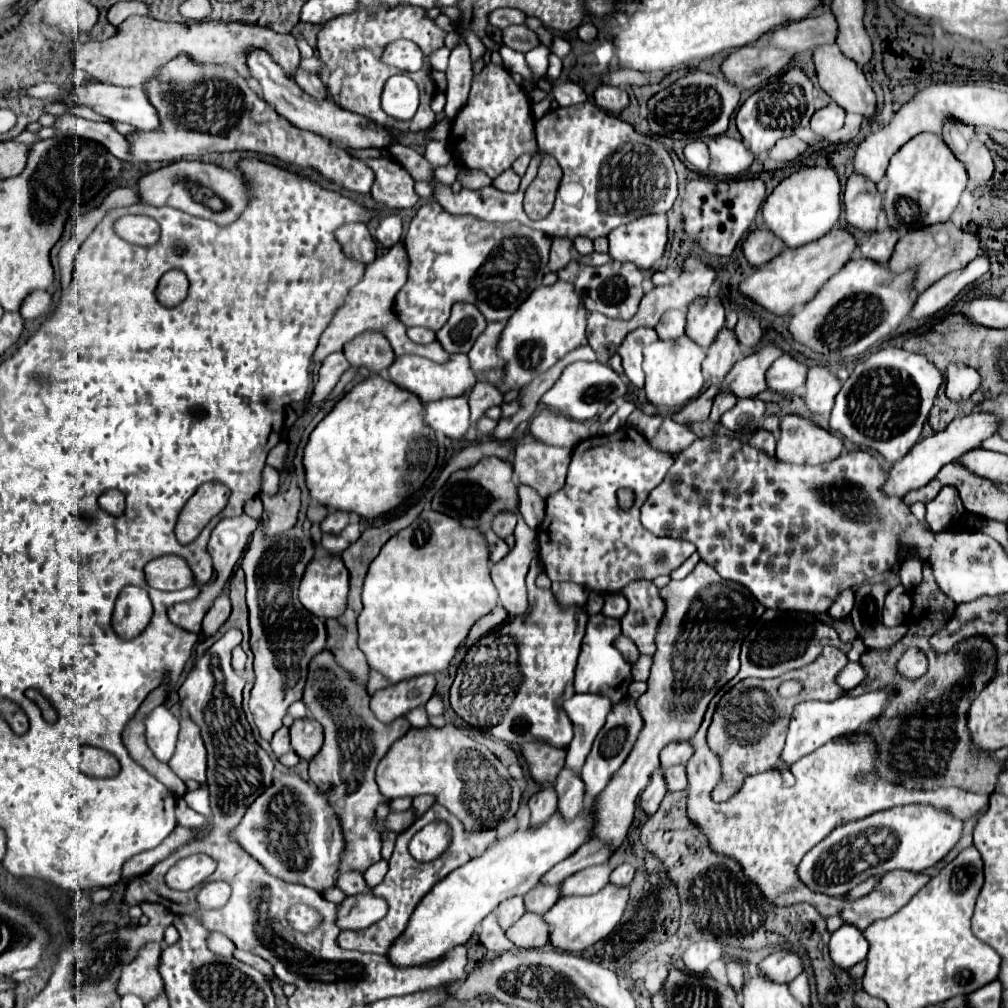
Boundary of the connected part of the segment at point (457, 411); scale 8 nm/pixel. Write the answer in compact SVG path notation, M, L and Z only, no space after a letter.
M464 396L426 402L424 410L426 410L424 420L428 426L434 428L439 447L444 446L442 442L446 436L460 440L470 428L470 408Z

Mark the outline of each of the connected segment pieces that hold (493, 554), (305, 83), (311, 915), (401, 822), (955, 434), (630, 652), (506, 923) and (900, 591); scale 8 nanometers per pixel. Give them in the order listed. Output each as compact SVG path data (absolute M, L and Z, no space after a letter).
M486 530L484 534L486 534L486 540L490 544L490 562L496 564L498 560L502 560L502 556L506 556L510 552L510 548L500 536L496 536L494 530Z
M298 66L296 72L294 72L294 80L296 80L296 84L298 84L306 94L310 94L312 98L316 98L316 100L328 98L326 88L324 88L324 84L320 84L320 78L318 78L316 74L306 72L304 68Z
M298 904L296 908L290 908L288 922L300 932L310 932L320 922L320 916L318 916L318 912L314 908Z
M408 808L404 812L392 812L386 820L386 826L382 826L378 820L376 820L376 828L382 832L384 828L394 828L394 832L402 832L406 830L408 826L412 826L416 820L416 810L414 808Z
M980 412L980 414L968 414L968 416L954 418L948 424L946 430L936 432L934 436L916 442L910 448L910 452L892 466L892 470L888 472L888 482L884 486L884 492L890 494L890 496L904 496L910 490L916 490L916 488L926 486L938 474L938 470L944 464L958 460L964 452L970 452L970 450L980 448L980 444L986 438L998 434L998 430L1000 430L1000 418L996 414L990 414L990 412Z
M620 634L620 638L616 638L614 642L616 642L616 648L620 648L620 654L622 654L630 664L634 664L634 662L638 660L640 652L638 652L636 644L632 644L632 640L628 640L624 634Z
M514 896L512 900L506 900L498 906L498 924L502 930L508 930L520 916L524 914L524 900L520 896Z
M898 584L894 586L888 594L886 594L886 604L884 604L884 624L886 626L896 626L896 624L902 624L908 614L910 614L910 608L912 608L912 600L910 600L910 592Z

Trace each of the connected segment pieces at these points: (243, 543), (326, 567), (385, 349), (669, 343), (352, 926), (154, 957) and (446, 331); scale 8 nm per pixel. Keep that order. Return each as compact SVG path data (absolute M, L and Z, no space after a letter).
M242 514L236 518L222 518L218 526L212 530L212 538L208 544L208 552L214 562L216 578L228 580L238 564L244 548L248 546L258 522L250 516Z
M324 554L308 564L298 588L298 598L308 612L320 618L334 618L346 610L348 590L350 574L342 558Z
M378 330L374 332L362 332L354 340L350 340L342 348L346 360L350 366L364 366L374 374L386 372L386 368L394 362L394 352L392 346L388 344L386 336Z
M686 334L676 340L656 340L644 348L644 372L646 372L646 398L652 404L668 406L668 408L682 408L690 400L694 400L702 386L702 360L706 358L706 350L692 342Z
M362 892L356 896L348 896L340 902L336 914L336 926L342 930L360 930L368 928L388 912L388 904L384 900L372 896L372 892Z
M146 944L140 950L140 956L124 966L122 978L118 982L118 994L134 994L144 1004L156 1000L164 992L162 978L158 974L158 960L160 960L160 944Z
M454 304L452 316L442 330L436 332L440 344L448 354L470 352L476 338L484 332L486 318L472 304Z

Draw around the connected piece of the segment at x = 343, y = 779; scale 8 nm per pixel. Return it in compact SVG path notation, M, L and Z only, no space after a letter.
M324 648L310 660L308 682L304 686L304 704L308 706L312 718L316 718L324 728L324 746L310 760L310 780L330 792L330 804L336 808L336 814L340 816L344 828L346 852L340 872L366 872L380 860L382 840L372 820L376 816L376 808L380 804L390 804L390 798L380 794L374 780L374 770L376 764L386 756L392 742L410 730L406 716L394 720L392 724L376 720L374 712L368 706L368 700L370 696L366 684L352 680L352 676L344 672L330 650Z

